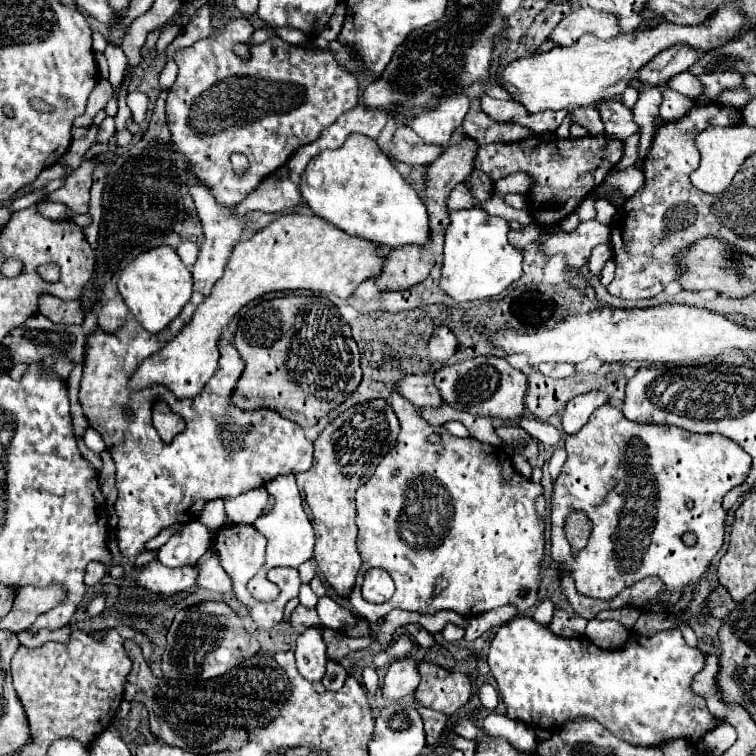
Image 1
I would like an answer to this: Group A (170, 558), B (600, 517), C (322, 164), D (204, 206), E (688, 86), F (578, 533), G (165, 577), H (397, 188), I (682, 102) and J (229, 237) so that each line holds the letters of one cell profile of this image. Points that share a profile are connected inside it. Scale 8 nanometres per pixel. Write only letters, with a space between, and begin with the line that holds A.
A
B
C H
D J
E
F
G
I

